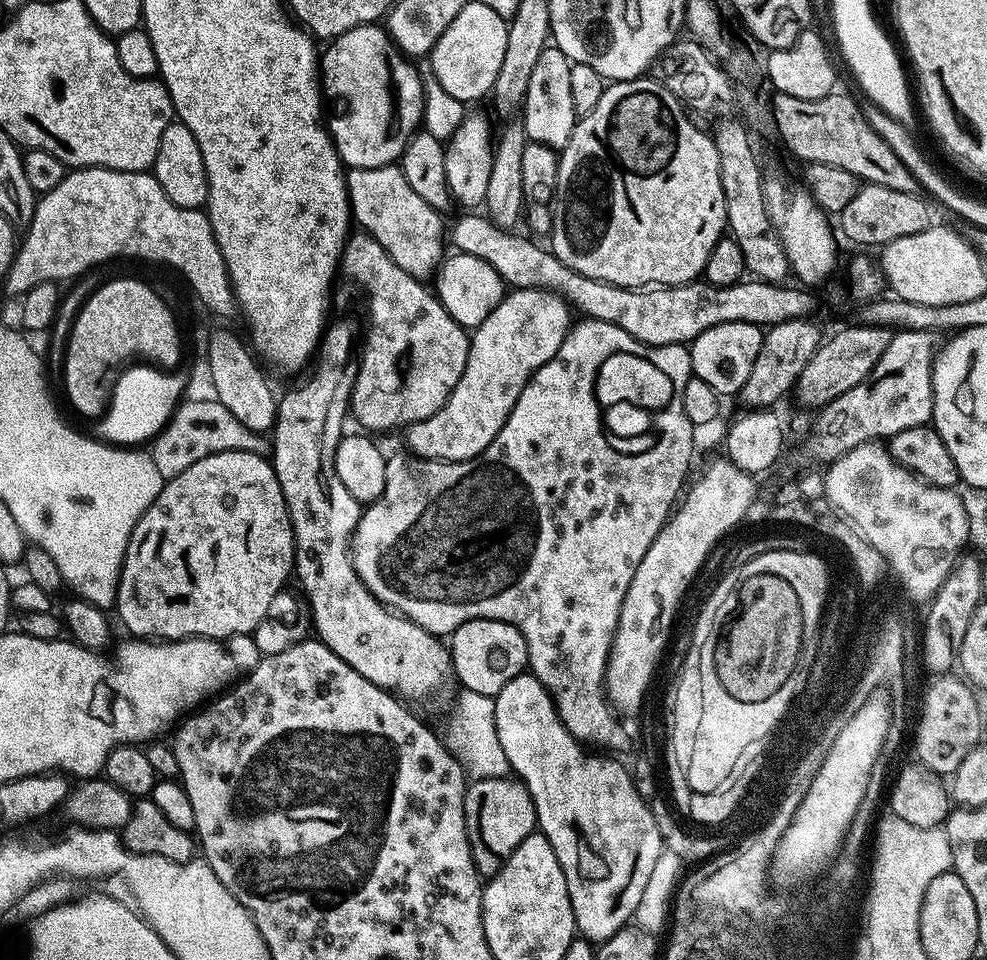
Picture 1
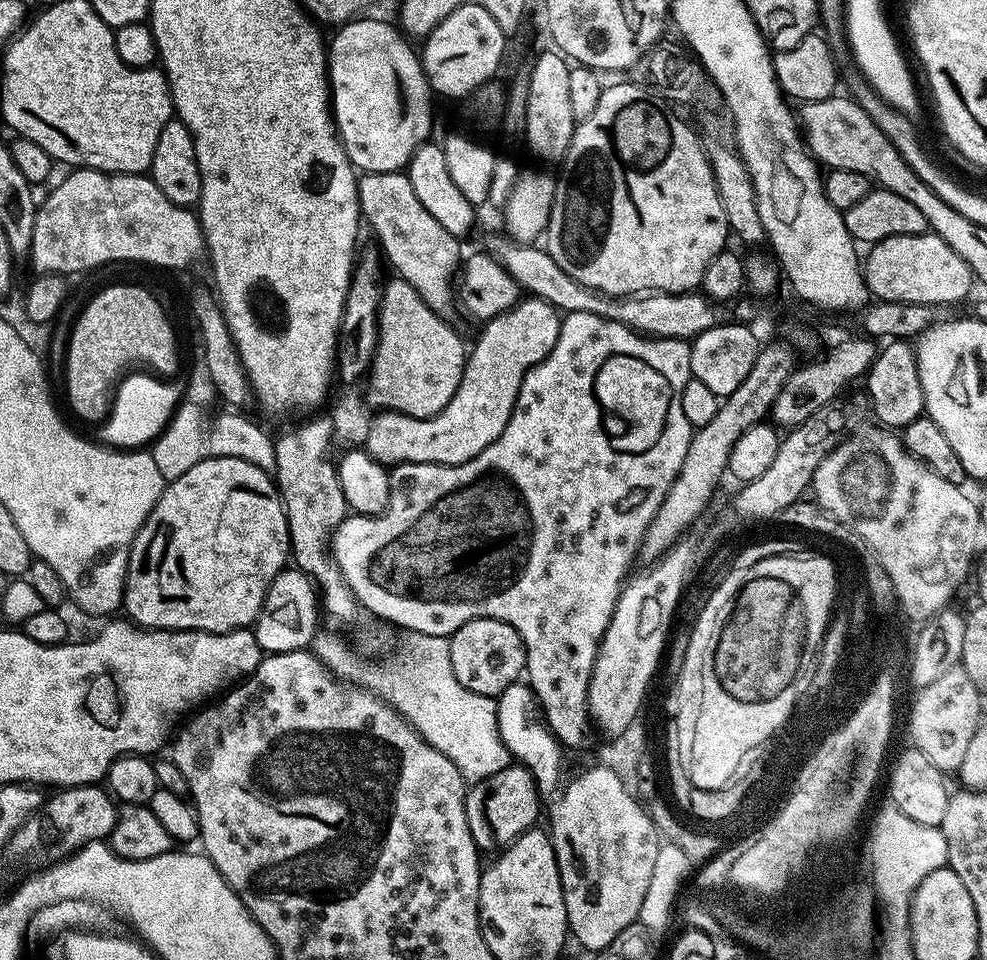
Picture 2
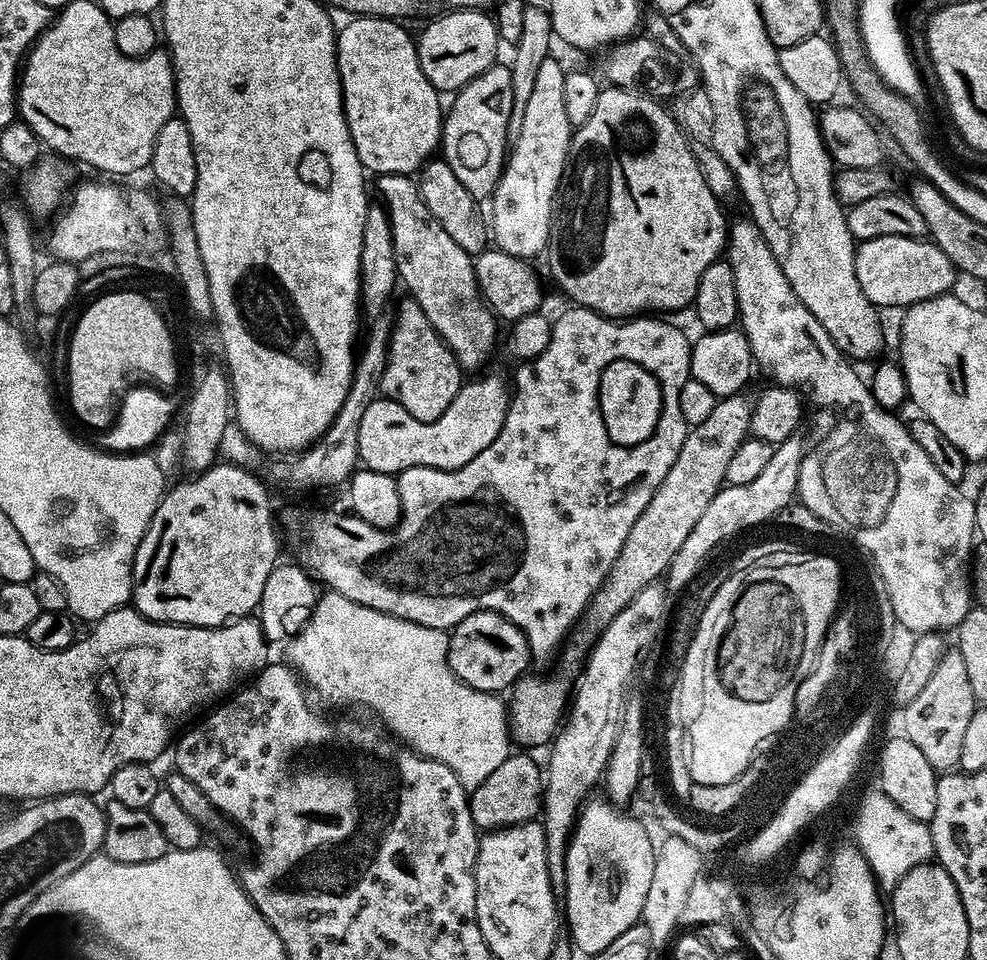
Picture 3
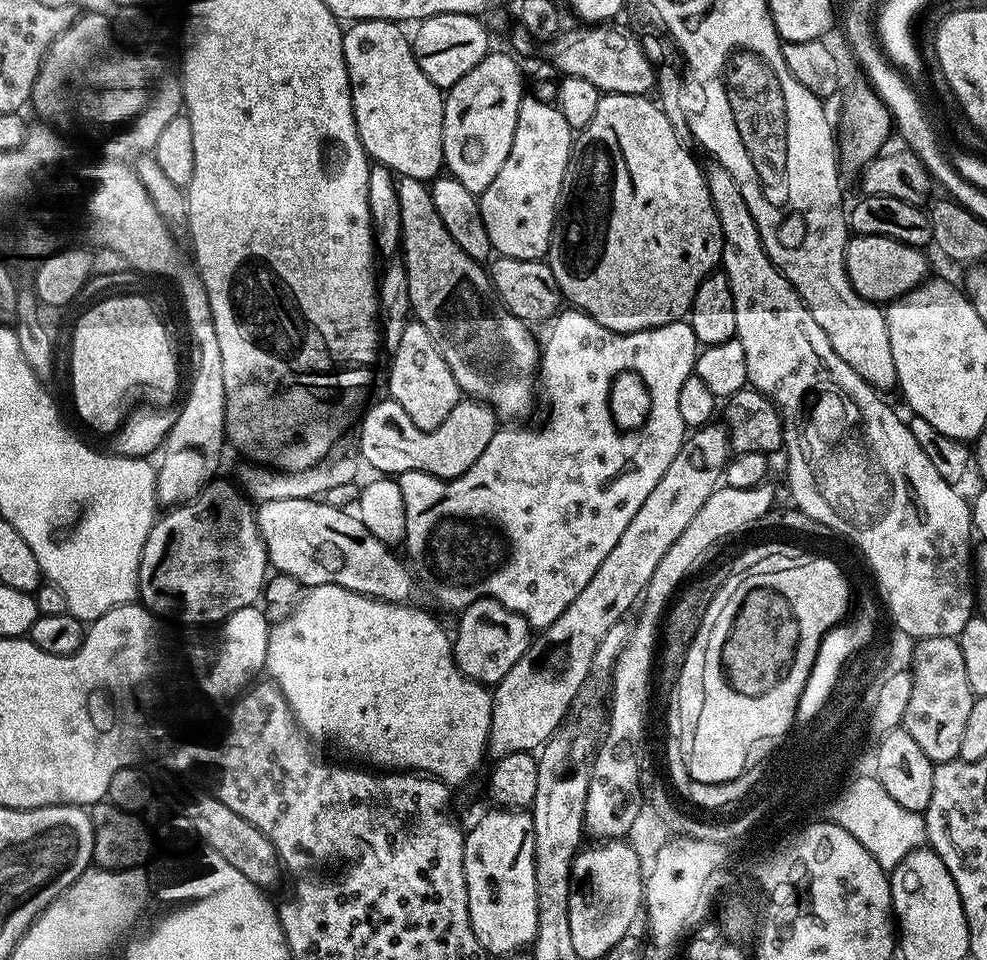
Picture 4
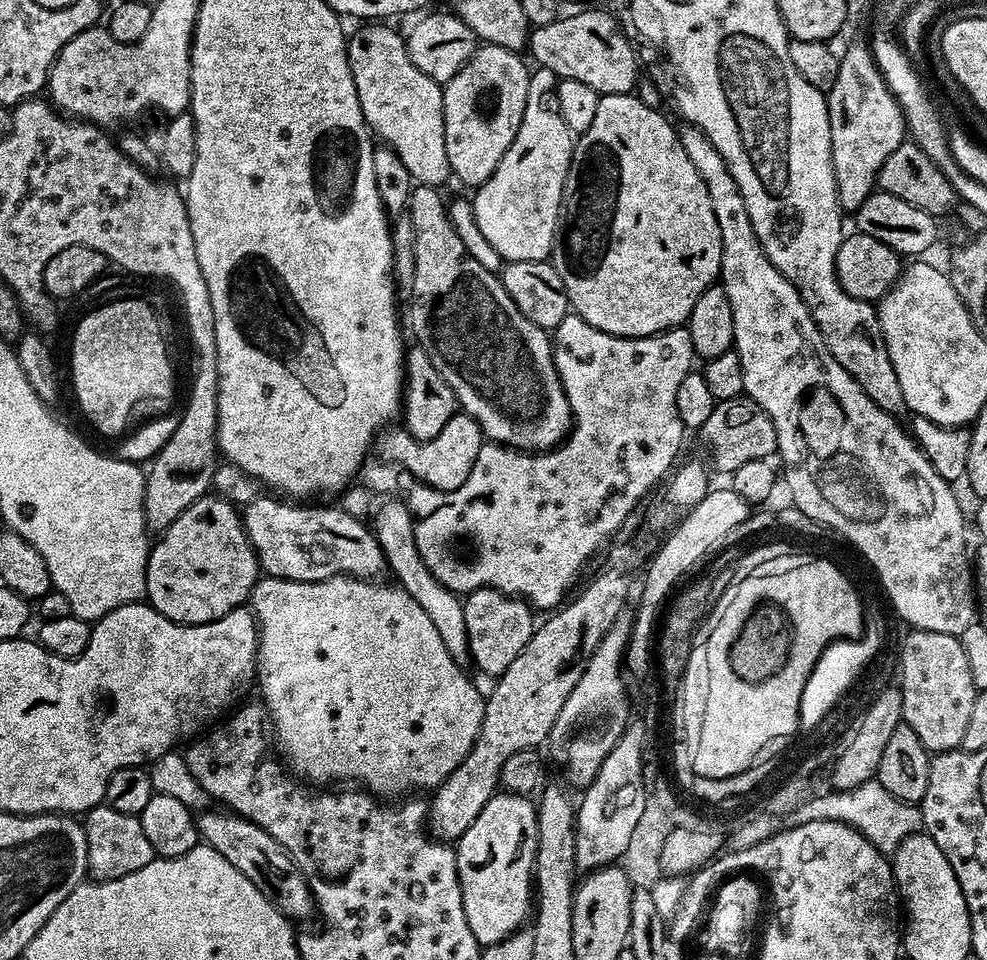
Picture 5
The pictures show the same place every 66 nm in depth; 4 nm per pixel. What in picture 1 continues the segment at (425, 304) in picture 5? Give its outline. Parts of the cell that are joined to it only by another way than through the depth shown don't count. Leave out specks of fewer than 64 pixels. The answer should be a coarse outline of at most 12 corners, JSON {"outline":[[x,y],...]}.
{"outline":[[396,164],[347,173],[353,221],[406,274],[446,255],[446,220]]}

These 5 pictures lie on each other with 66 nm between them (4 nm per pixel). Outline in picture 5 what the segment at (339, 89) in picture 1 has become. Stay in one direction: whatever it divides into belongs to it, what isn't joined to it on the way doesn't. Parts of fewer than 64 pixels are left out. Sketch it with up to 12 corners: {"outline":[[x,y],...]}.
{"outline":[[384,22],[347,37],[369,129],[416,184],[450,180],[444,90]]}

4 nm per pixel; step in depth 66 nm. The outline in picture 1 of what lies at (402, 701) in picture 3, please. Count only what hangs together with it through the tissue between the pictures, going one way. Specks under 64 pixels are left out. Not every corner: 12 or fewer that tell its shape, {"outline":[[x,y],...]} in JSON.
{"outline":[[461,691],[444,747],[469,777],[509,775],[493,697]]}

